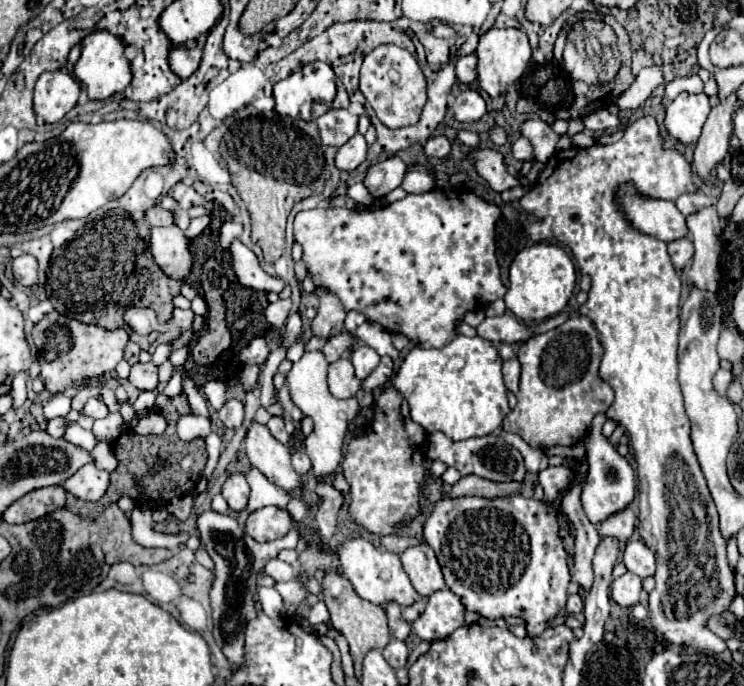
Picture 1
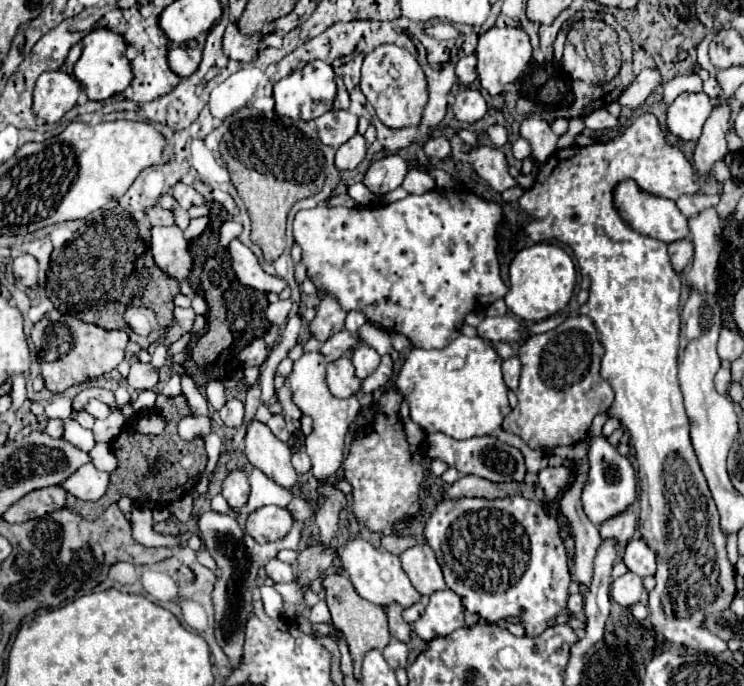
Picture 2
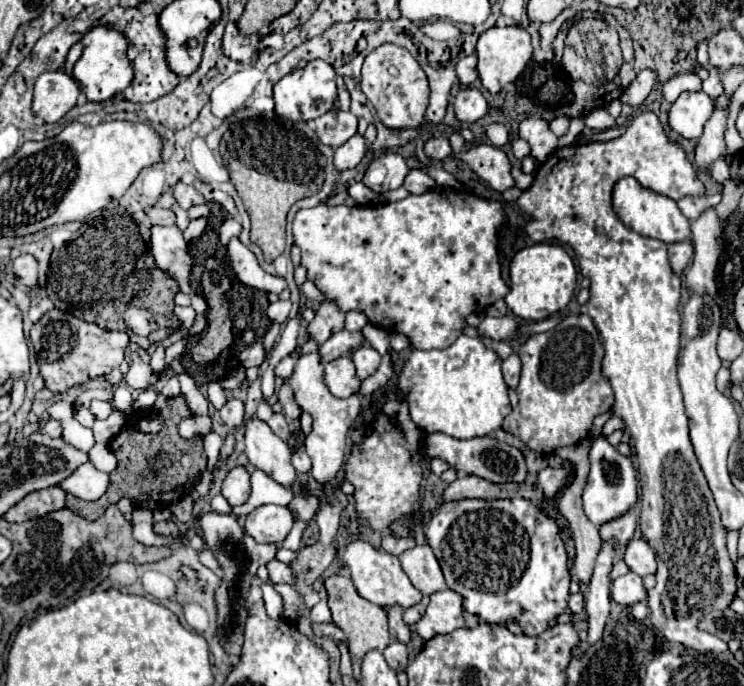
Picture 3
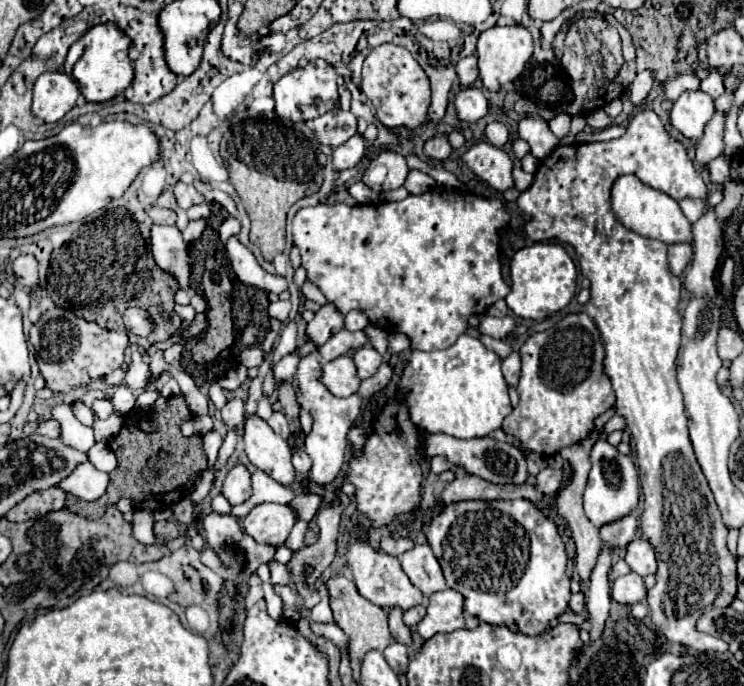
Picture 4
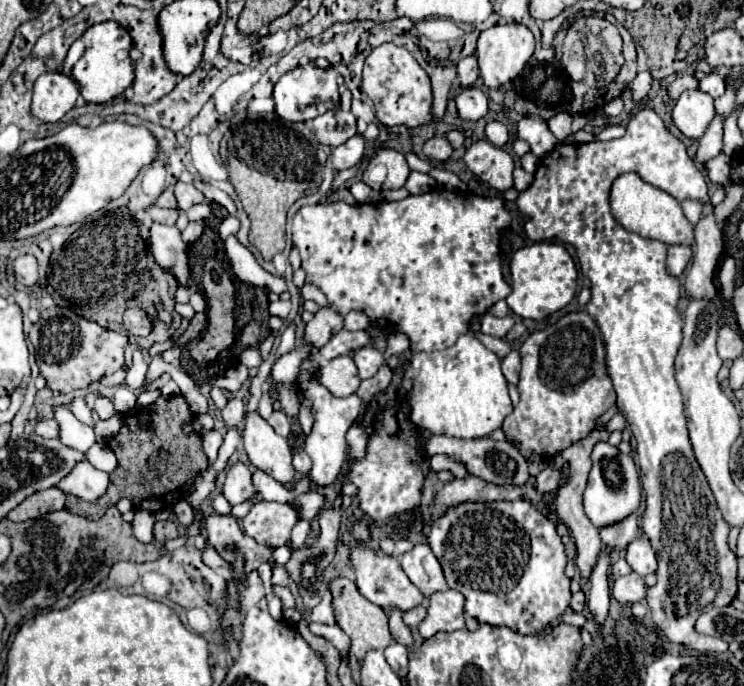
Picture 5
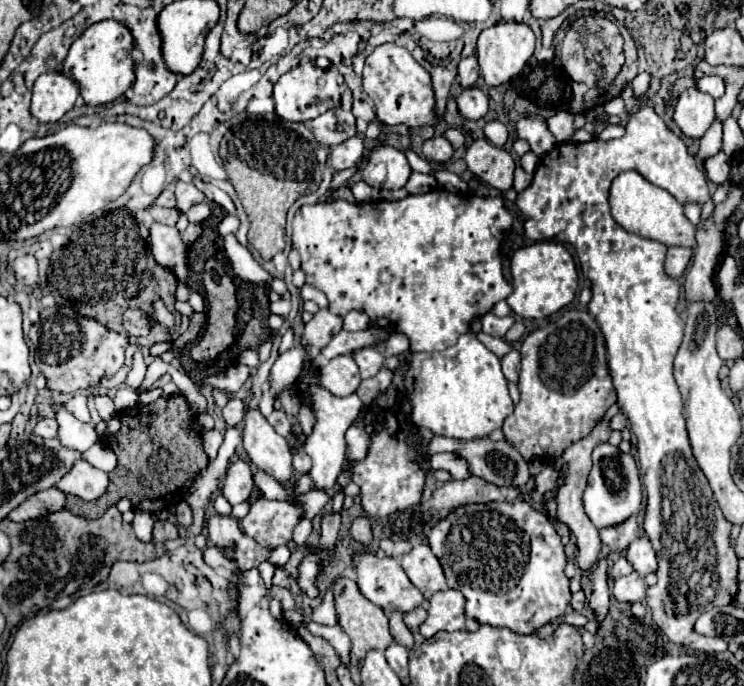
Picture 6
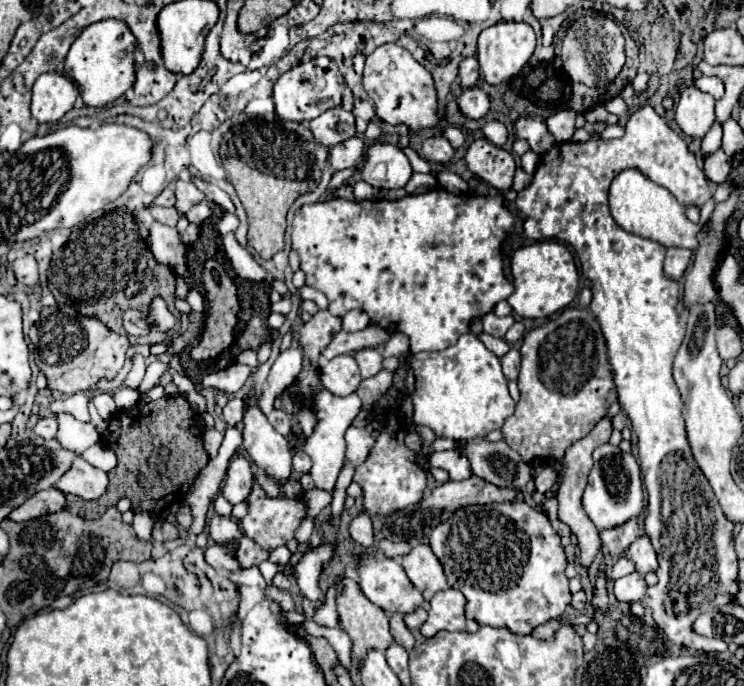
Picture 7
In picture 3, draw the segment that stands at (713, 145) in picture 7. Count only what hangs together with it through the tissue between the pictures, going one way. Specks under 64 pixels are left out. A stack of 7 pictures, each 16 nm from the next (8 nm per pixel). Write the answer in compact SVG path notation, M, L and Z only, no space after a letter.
M714 108L710 120L704 126L704 132L696 144L694 166L698 172L708 172L712 162L726 156L726 128L728 128L728 108Z

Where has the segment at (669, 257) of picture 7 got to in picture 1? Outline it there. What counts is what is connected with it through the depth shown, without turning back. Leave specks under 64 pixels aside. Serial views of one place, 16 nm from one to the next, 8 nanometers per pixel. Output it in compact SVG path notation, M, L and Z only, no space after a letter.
M682 236L678 240L668 242L668 254L672 258L672 264L676 270L682 270L694 256L694 244L690 236Z

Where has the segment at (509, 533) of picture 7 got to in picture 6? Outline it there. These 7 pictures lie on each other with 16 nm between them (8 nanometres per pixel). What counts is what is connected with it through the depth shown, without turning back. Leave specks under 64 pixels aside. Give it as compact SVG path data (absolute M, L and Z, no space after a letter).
M526 500L464 504L434 524L428 542L444 568L448 586L464 594L466 614L480 624L506 626L518 634L534 634L544 624L556 622L570 604L570 580L564 574L568 560L560 536L552 520Z

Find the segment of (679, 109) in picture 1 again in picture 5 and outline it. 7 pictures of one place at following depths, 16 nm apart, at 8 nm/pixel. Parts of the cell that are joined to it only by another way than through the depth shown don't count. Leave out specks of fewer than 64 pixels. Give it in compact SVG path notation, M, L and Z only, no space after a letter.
M690 90L684 92L674 108L672 108L672 124L692 140L698 140L704 134L704 128L714 116L714 98L700 92Z

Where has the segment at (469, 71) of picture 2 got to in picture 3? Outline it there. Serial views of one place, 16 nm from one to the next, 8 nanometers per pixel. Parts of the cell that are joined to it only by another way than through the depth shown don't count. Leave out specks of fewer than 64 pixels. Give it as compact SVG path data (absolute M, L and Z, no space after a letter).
M464 56L458 64L456 64L456 74L460 78L460 82L464 86L470 86L476 78L478 78L478 70L476 70L476 56Z

